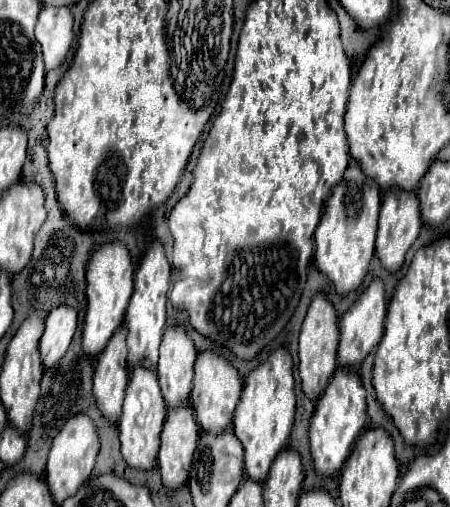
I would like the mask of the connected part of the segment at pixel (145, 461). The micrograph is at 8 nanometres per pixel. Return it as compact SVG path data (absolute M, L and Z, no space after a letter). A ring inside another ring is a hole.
M138 365L136 371L130 375L126 399L124 399L124 411L118 425L120 431L120 443L122 443L122 457L132 469L144 469L150 471L158 461L158 447L160 447L160 433L166 419L168 407L162 399L158 377L154 371L148 369L148 365Z

